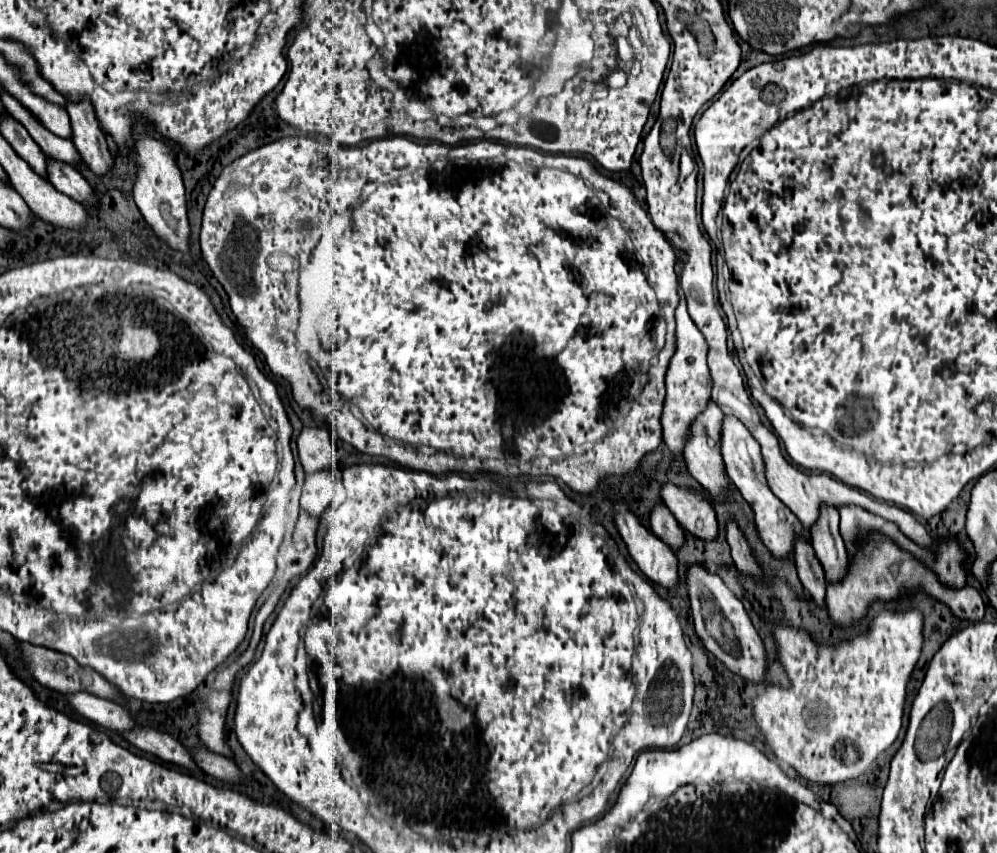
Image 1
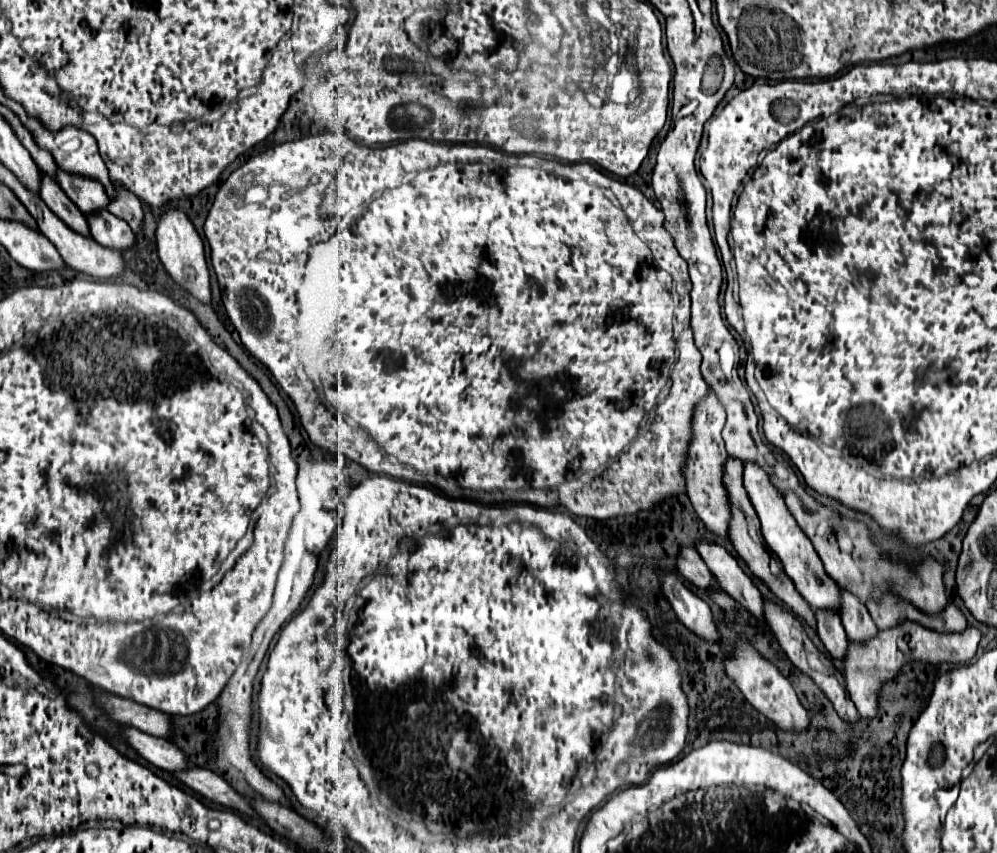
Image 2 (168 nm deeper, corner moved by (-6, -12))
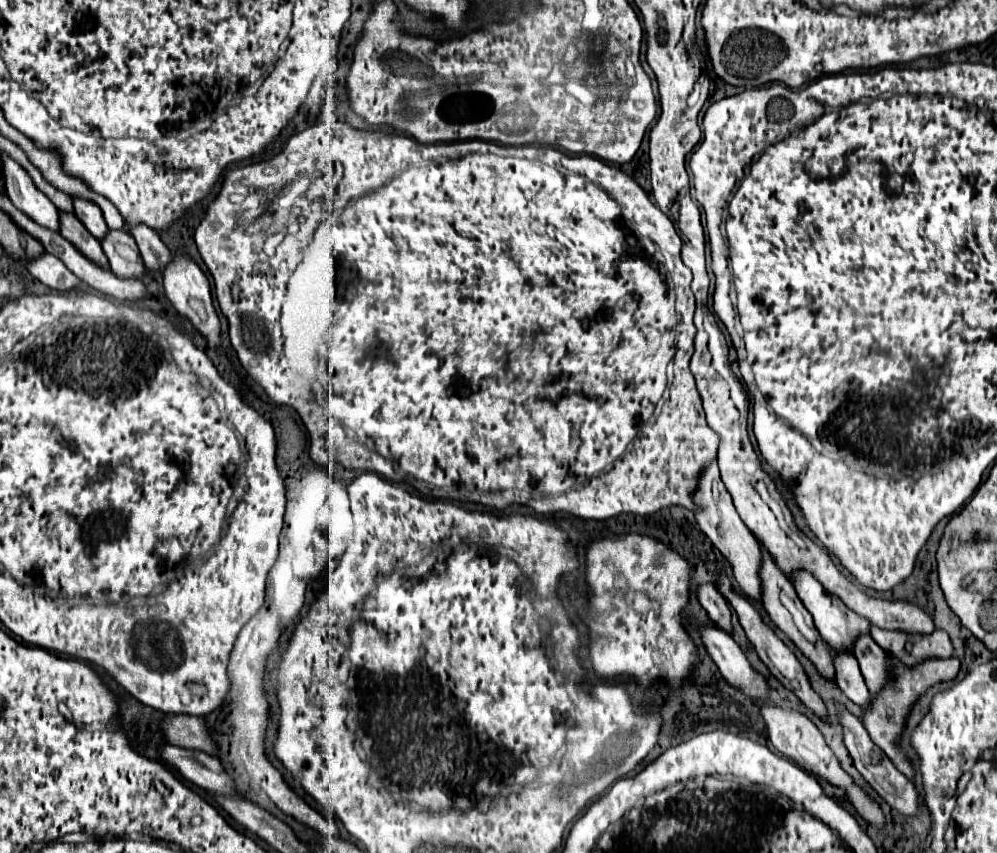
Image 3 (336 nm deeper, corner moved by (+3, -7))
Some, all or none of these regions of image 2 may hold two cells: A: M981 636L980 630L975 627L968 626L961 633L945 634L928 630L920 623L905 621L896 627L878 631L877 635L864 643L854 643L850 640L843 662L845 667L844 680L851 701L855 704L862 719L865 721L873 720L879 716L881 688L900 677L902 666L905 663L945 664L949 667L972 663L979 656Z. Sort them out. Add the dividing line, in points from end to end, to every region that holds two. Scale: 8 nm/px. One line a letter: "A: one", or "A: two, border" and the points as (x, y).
A: one

